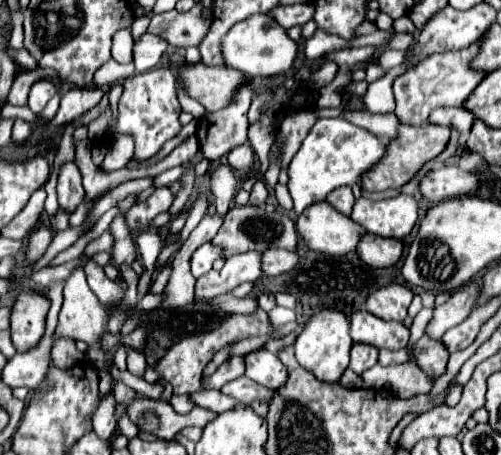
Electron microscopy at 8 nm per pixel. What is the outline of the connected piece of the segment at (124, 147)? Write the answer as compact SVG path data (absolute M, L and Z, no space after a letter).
M115 134L113 144L111 144L101 166L109 172L123 168L133 158L133 148L135 148L135 144L129 134Z

